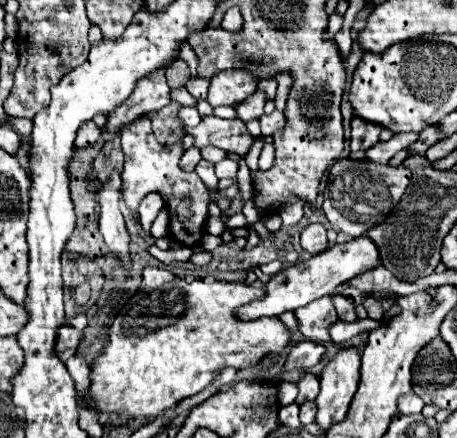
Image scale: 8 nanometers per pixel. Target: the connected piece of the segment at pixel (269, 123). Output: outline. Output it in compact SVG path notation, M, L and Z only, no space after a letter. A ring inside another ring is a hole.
M274 110L270 116L262 116L260 118L260 124L262 124L262 134L264 136L270 136L270 134L274 134L274 132L278 132L280 128L284 128L284 122L286 118L284 118L284 112L280 112L280 110Z

